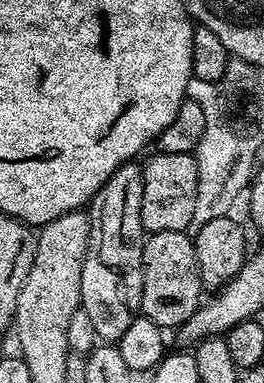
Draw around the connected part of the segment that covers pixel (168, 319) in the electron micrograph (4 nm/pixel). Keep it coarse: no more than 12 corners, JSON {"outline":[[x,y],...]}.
{"outline":[[149,233],[141,315],[178,330],[203,300],[193,239]]}

